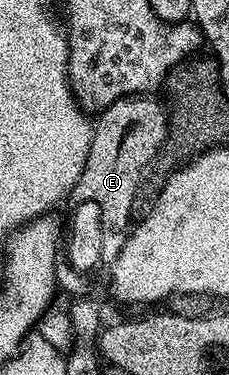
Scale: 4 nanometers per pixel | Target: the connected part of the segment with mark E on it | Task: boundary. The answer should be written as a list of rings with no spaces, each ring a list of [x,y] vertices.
[[[134,94],[130,98],[116,100],[108,108],[104,108],[93,119],[94,135],[92,144],[88,148],[88,160],[84,164],[84,172],[80,172],[80,180],[76,180],[72,191],[75,203],[91,201],[100,208],[100,227],[103,229],[102,257],[114,260],[124,248],[126,236],[132,229],[130,217],[134,214],[134,201],[138,198],[138,189],[142,186],[142,177],[146,169],[154,162],[154,157],[162,150],[162,145],[167,145],[170,133],[170,120],[168,110],[154,99],[154,96]]]

